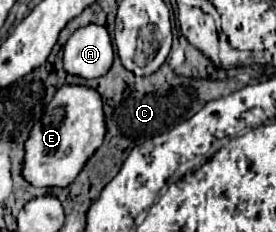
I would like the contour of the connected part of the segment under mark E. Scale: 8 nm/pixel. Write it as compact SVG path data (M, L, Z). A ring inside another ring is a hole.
M69 83L61 85L55 91L53 99L45 105L41 119L29 131L29 139L25 141L25 147L23 147L23 153L25 153L23 167L21 167L23 179L31 183L33 187L63 187L65 189L67 185L75 181L75 177L79 175L87 159L101 147L105 133L107 133L107 127L105 127L101 95L87 85L69 85Z

